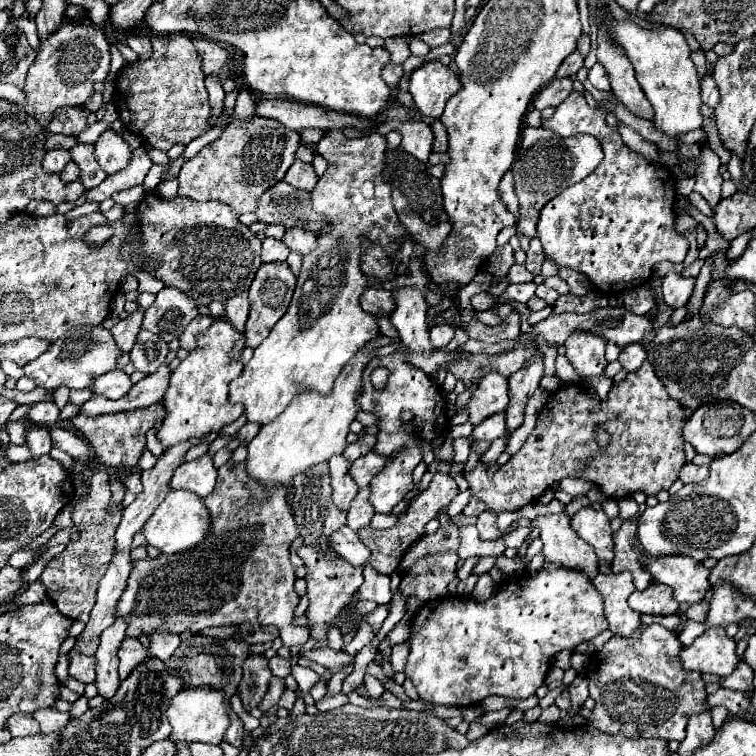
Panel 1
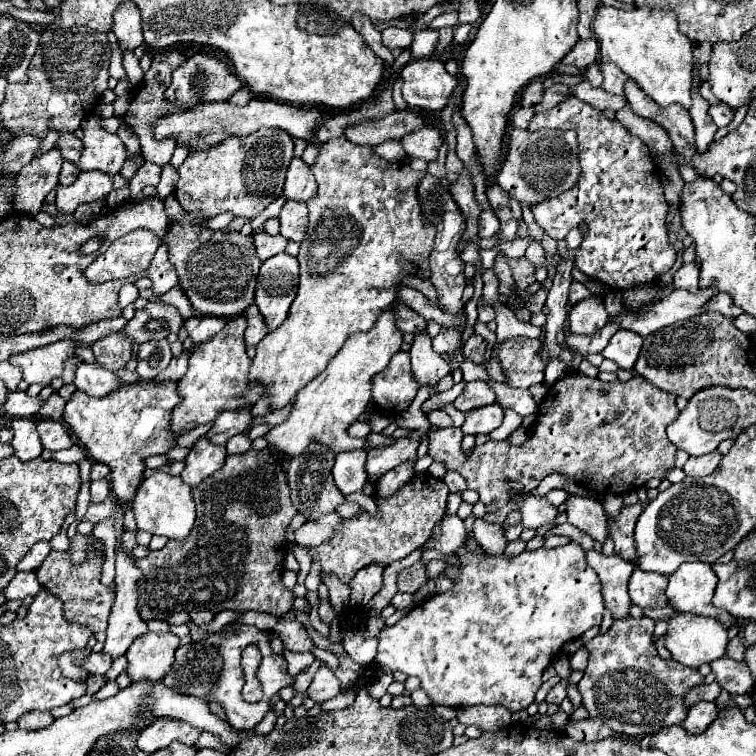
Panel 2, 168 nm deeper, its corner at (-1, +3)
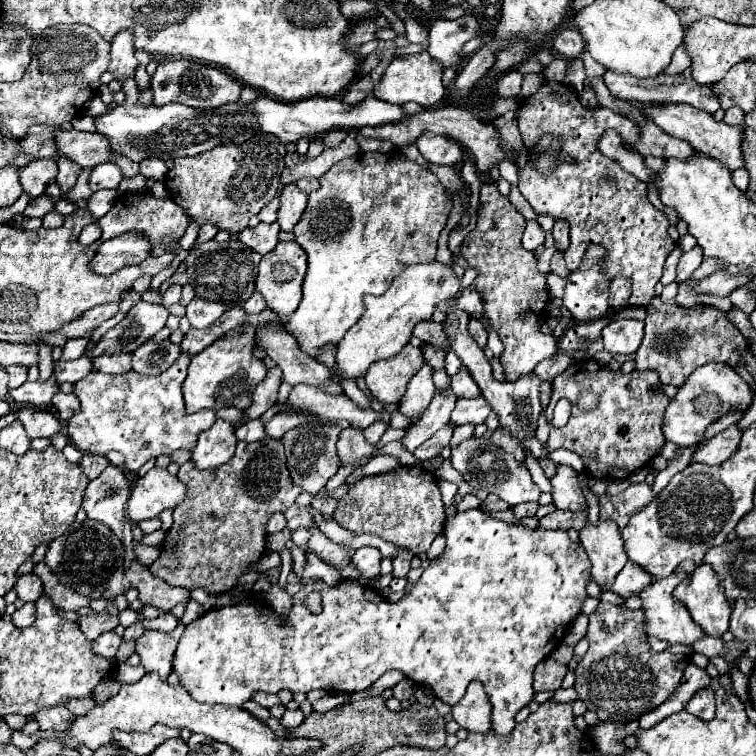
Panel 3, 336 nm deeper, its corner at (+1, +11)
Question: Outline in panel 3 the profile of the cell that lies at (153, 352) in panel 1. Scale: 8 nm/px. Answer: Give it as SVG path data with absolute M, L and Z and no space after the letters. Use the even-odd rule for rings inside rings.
M163 340L159 344L145 342L133 352L133 370L139 374L161 374L179 358L179 346Z

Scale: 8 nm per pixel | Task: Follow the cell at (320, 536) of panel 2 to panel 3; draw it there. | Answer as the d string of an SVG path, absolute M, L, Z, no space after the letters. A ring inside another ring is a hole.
M291 506L287 512L285 512L285 518L287 518L287 528L289 530L297 530L297 528L305 528L309 530L311 526L315 526L315 518L311 514L311 508L301 508L301 506Z

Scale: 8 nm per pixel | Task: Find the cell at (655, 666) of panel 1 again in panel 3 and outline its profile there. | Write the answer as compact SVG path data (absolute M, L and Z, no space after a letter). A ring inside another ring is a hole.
M599 602L597 612L589 616L589 650L575 668L575 690L599 720L637 720L663 704L681 682L689 656L651 650L643 628L645 612L619 608L607 602Z

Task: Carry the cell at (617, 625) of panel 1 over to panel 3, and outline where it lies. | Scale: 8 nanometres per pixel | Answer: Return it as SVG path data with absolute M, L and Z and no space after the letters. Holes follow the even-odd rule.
M587 522L585 528L579 532L579 538L593 564L593 580L599 586L613 584L615 576L629 560L619 528L615 528L615 524L611 522L599 522L597 526Z

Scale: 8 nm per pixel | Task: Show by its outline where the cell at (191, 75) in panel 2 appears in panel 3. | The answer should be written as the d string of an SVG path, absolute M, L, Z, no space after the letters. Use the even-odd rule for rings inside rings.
M165 60L157 66L153 74L153 92L155 92L155 106L163 106L169 102L179 102L187 104L193 108L215 108L225 102L237 102L243 84L235 80L231 74L199 64L193 60Z

